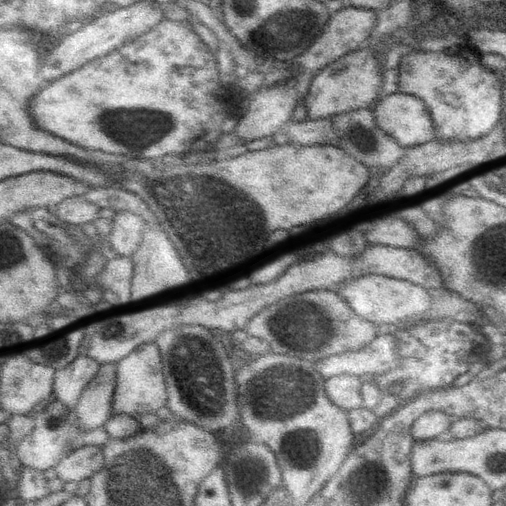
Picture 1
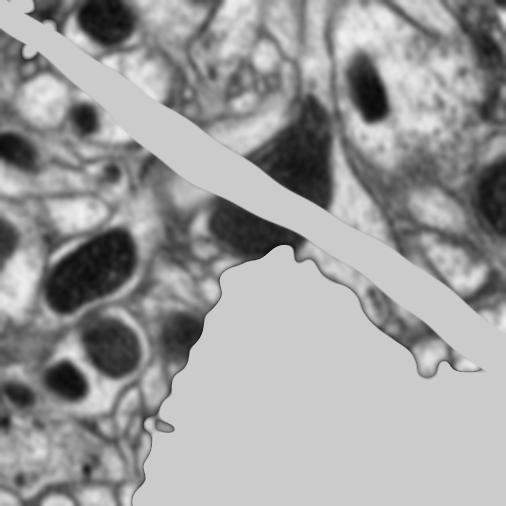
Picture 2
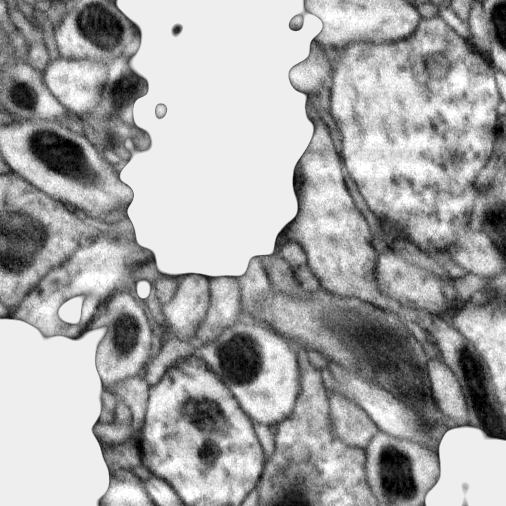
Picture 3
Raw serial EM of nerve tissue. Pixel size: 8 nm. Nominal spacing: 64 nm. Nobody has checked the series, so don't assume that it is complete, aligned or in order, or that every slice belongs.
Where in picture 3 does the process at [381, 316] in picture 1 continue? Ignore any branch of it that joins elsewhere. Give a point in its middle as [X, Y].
[263, 369]

